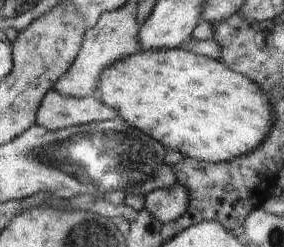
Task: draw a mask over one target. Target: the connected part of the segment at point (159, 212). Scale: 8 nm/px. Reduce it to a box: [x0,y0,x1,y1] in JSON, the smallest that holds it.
[146,182,193,224]

